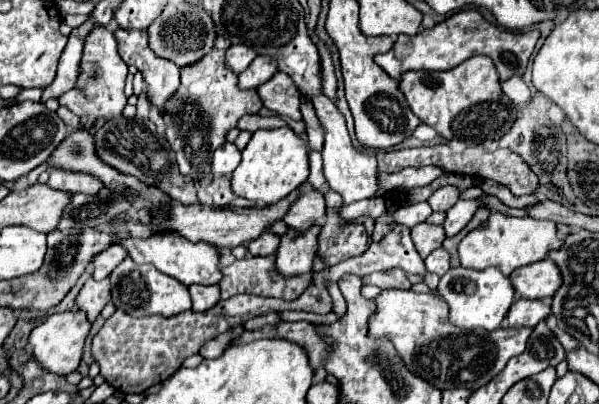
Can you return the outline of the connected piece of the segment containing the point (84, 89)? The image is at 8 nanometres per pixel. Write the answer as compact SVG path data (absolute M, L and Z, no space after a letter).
M94 24L92 30L88 32L88 36L84 38L80 76L78 76L74 88L60 96L60 104L68 106L78 116L86 116L90 122L118 118L118 116L122 116L122 110L128 104L126 94L124 94L126 76L128 76L128 66L116 50L114 32L106 30L102 24Z

